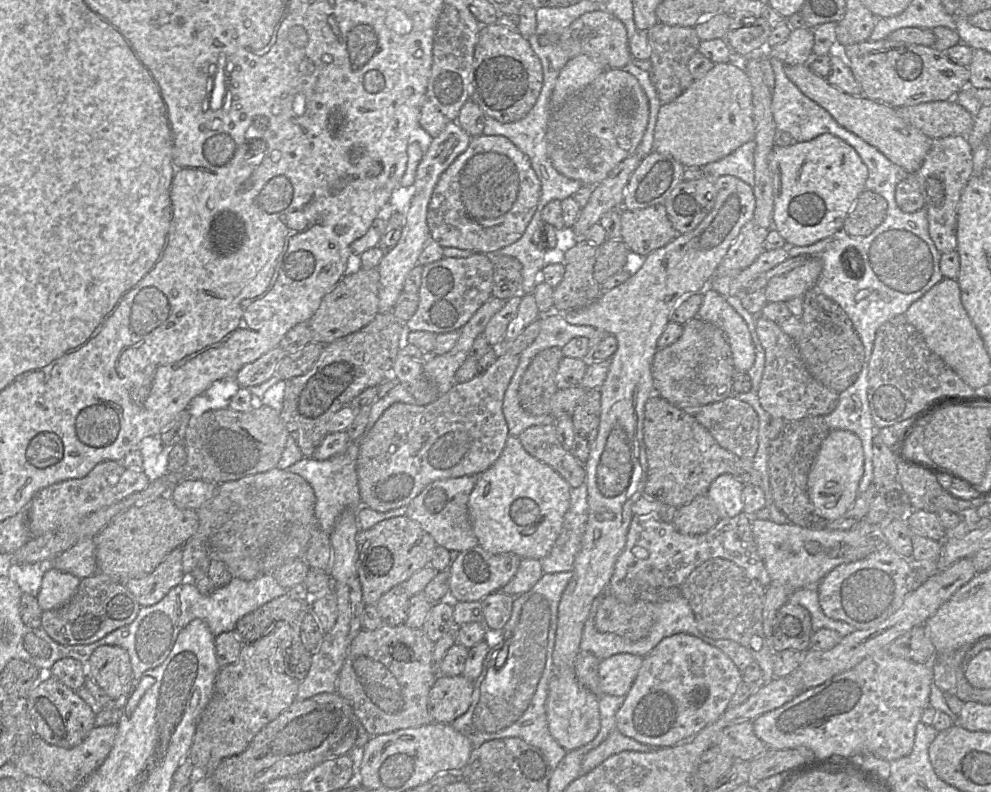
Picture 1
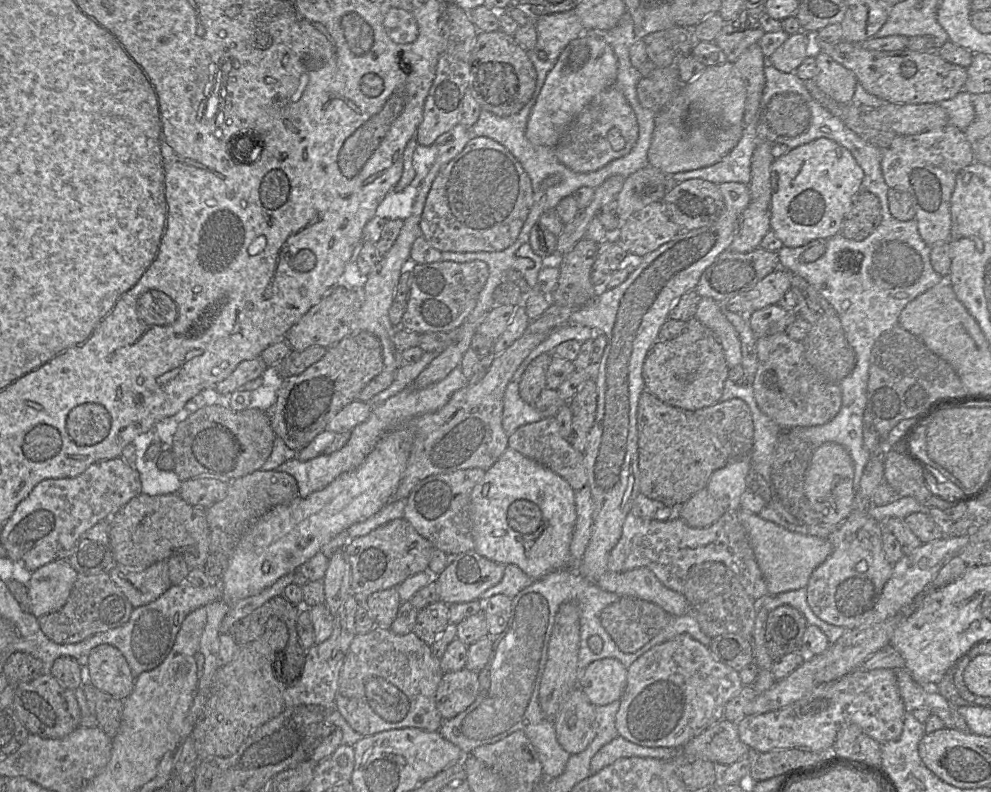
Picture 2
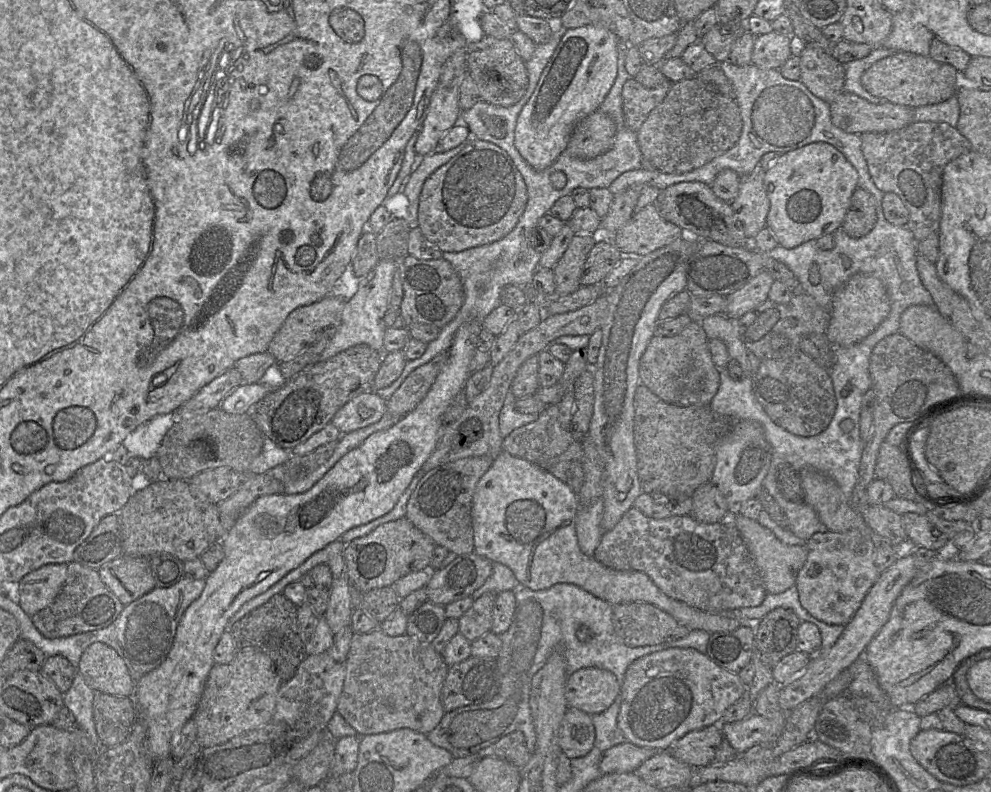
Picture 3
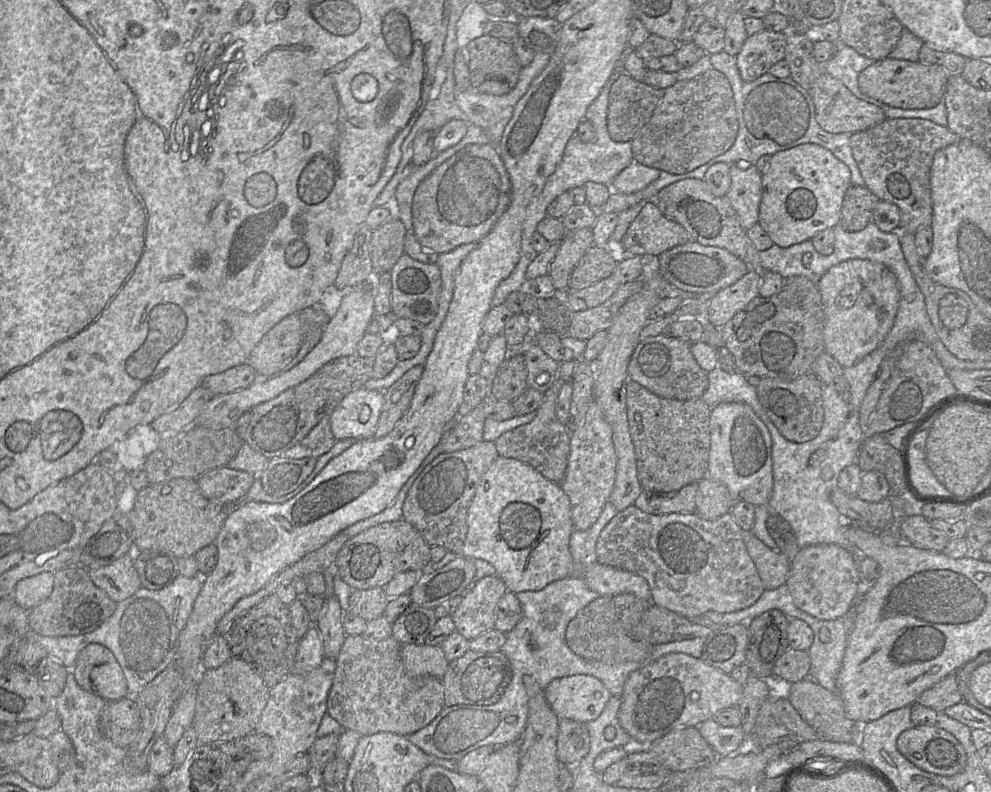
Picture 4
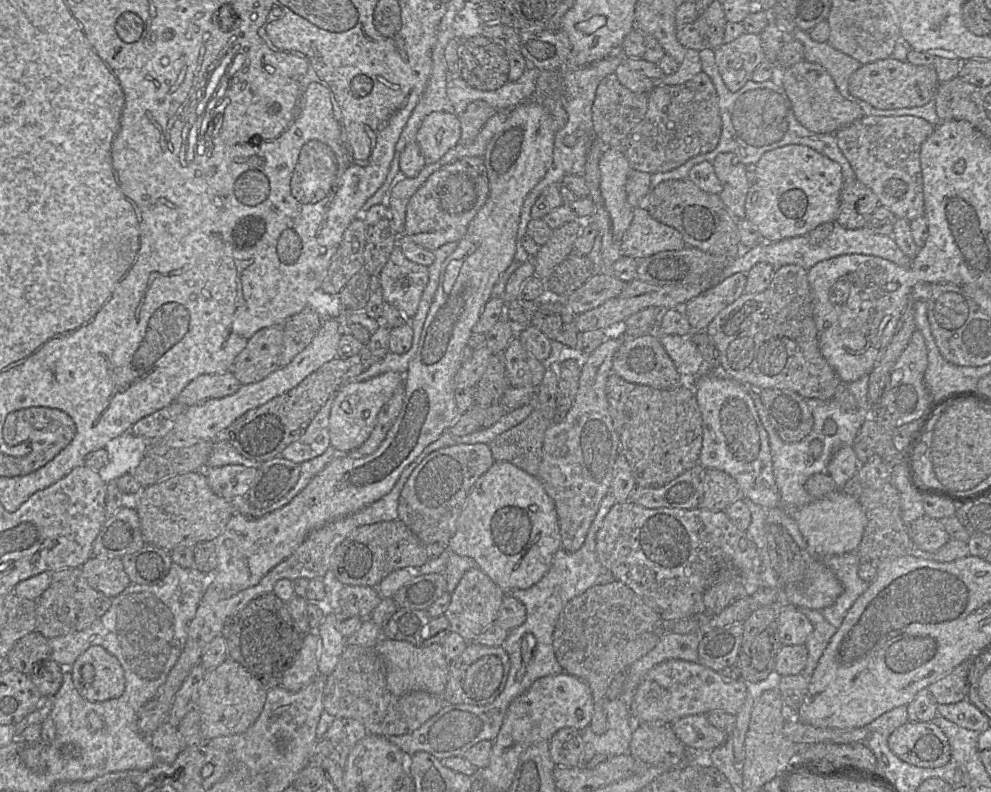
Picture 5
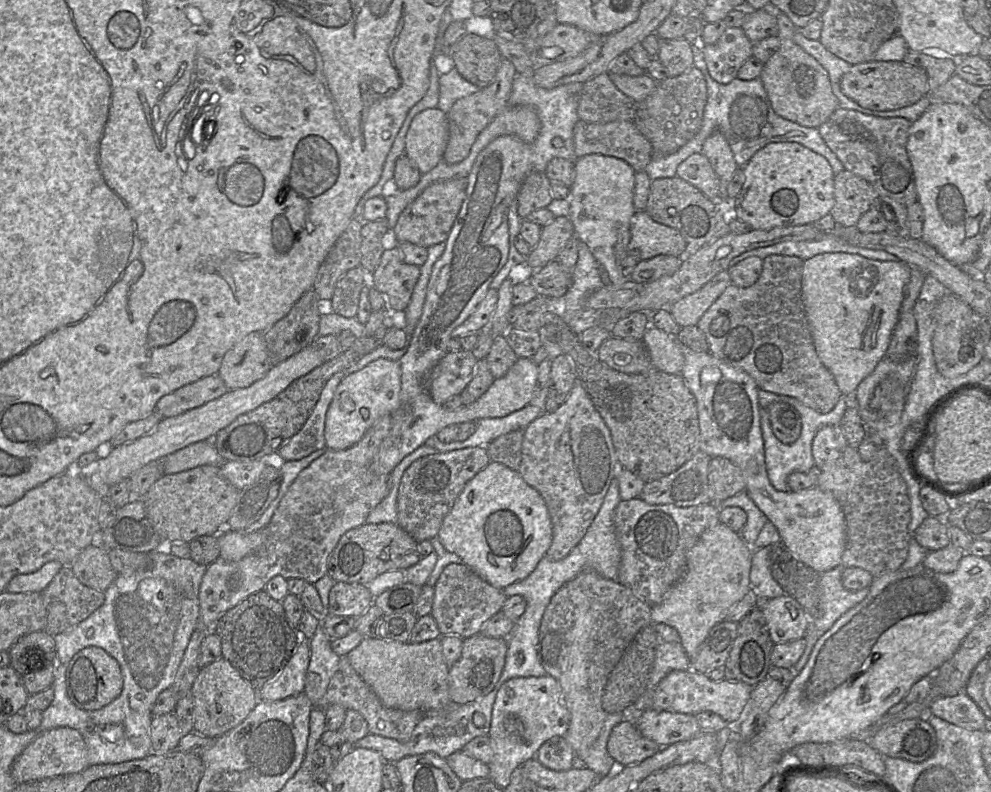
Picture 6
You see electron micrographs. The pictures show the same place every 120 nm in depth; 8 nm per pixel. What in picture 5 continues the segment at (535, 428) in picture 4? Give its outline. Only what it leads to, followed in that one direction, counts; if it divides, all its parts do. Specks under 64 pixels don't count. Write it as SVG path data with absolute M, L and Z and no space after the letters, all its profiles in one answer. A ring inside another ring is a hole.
M535 408L524 421L498 435L489 444L494 461L510 462L537 477L544 436L550 423Z

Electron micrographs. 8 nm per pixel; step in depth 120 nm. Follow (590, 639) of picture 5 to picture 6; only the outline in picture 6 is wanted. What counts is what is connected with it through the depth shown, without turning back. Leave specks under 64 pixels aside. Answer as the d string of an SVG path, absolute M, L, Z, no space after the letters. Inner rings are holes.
M592 570L581 572L561 586L547 605L535 645L536 656L546 674L555 678L563 690L570 714L568 729L563 737L576 756L586 753L598 738L607 717L602 707L602 696L608 678L636 635L648 625L653 625L651 605L635 596L618 580L607 579Z

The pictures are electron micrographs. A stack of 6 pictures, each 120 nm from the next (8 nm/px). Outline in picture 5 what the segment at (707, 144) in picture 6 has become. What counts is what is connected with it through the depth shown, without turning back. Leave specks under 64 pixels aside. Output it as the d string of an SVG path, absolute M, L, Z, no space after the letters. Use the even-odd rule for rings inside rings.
M730 152L719 153L712 165L722 185L719 198L736 220L745 219L745 200L750 187L745 165Z

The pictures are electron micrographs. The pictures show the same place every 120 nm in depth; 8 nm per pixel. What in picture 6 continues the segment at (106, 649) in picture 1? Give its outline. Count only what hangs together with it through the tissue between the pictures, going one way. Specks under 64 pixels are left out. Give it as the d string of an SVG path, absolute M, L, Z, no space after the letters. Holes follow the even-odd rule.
M86 647L76 653L66 665L66 689L72 703L86 711L99 710L114 701L123 690L123 675L119 663L99 647Z

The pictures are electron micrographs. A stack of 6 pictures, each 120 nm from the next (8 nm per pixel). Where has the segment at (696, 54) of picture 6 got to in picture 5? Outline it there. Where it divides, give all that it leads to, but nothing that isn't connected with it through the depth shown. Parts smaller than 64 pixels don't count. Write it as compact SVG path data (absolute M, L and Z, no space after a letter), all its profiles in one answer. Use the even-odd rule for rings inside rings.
M706 47L700 50L699 57L701 70L712 80L718 96L719 113L722 122L719 143L713 151L694 156L675 169L651 174L651 189L665 180L688 178L689 171L694 165L703 161L712 163L719 153L733 153L742 164L749 165L756 164L765 152L789 144L809 146L837 162L841 167L844 182L852 182L856 179L850 163L838 146L835 134L812 132L797 121L779 77L763 82L749 80L739 90L731 92L720 75L715 62L714 49Z

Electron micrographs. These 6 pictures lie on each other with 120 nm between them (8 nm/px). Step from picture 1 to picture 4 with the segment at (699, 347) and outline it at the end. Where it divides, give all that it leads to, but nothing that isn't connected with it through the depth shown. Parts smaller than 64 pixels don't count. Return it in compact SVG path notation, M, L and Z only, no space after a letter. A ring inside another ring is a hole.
M667 333L640 339L628 364L629 379L662 398L701 399L708 386L708 372L697 363L691 345L692 343Z

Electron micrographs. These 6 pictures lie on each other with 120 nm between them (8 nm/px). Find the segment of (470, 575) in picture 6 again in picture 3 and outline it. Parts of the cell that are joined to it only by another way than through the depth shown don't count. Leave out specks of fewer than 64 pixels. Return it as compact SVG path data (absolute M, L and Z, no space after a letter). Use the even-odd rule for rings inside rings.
M488 592L474 600L473 605L458 619L458 630L472 642L491 630L493 608L498 593Z

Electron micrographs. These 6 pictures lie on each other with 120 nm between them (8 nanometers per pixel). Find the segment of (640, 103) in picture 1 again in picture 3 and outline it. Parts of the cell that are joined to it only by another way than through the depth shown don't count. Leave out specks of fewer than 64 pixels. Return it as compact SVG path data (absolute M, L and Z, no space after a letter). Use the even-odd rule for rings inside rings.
M597 110L575 126L564 153L580 159L595 158L611 149L615 134L614 121Z

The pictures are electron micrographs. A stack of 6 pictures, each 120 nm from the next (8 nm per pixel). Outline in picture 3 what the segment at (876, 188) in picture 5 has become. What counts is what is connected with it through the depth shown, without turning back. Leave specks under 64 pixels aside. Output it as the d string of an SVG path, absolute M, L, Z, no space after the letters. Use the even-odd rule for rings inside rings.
M914 121L906 127L891 132L867 132L860 134L862 152L869 173L879 190L883 193L897 194L909 211L906 227L920 242L931 233L937 233L942 206L942 174L945 166L959 156L972 150L972 145L957 129L945 122Z

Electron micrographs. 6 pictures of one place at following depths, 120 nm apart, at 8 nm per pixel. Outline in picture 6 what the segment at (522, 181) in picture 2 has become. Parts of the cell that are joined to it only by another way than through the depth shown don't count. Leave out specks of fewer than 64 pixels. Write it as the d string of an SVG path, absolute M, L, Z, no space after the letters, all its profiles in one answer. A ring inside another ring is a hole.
M451 178L429 185L401 212L391 228L391 239L395 242L410 242L426 249L446 242L466 197L466 188L467 178Z

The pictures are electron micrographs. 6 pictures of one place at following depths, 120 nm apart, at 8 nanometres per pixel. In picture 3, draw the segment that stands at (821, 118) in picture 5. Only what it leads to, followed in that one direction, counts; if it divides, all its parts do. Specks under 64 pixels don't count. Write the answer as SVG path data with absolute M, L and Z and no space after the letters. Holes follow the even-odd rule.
M842 91L829 103L832 123L848 133L891 132L914 122L913 108L884 101L873 104Z

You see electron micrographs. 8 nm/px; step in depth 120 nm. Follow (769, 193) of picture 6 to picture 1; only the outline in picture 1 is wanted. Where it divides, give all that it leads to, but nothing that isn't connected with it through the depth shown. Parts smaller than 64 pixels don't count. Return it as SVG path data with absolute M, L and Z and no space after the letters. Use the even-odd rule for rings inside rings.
M825 133L790 146L775 145L769 156L773 181L773 227L788 246L809 246L842 232L846 217L866 189L868 167L841 138Z

